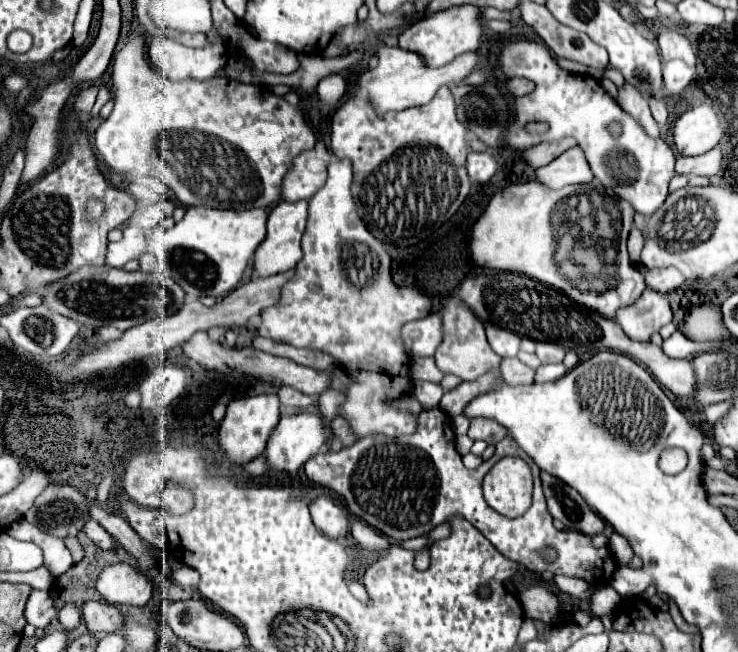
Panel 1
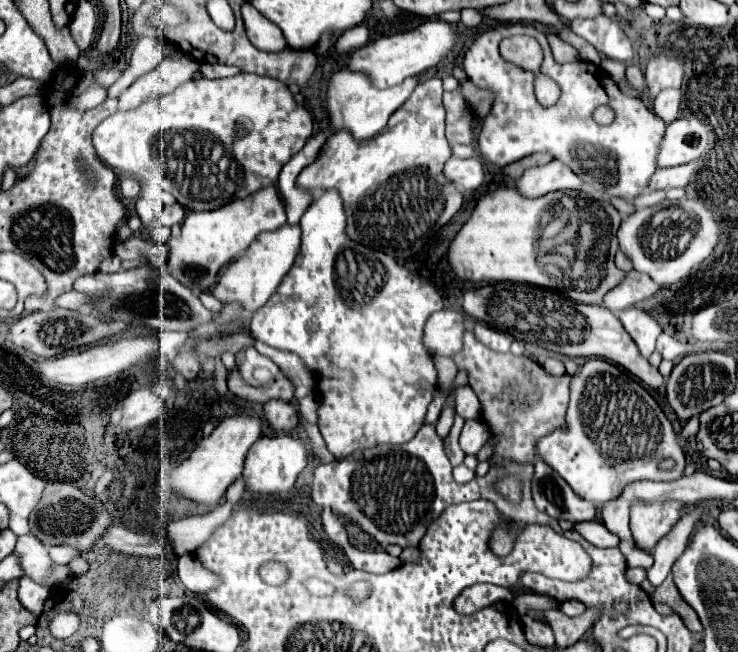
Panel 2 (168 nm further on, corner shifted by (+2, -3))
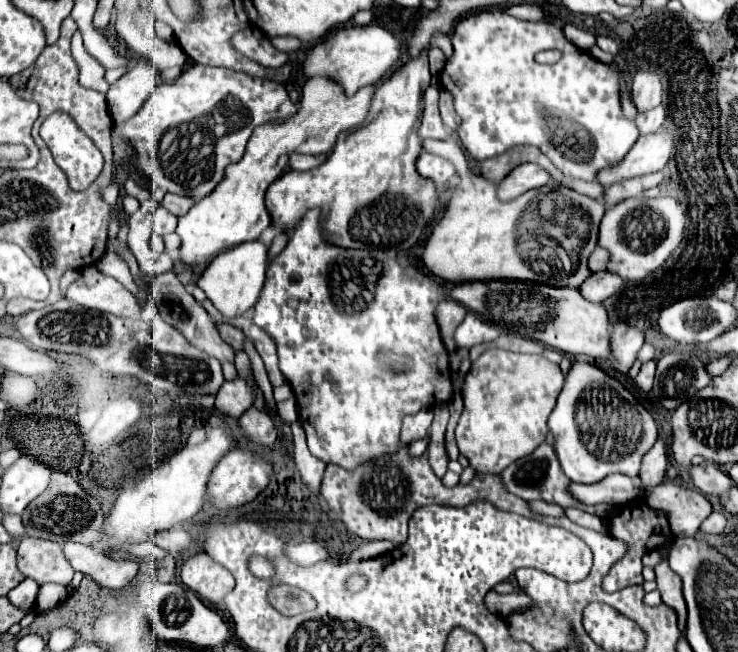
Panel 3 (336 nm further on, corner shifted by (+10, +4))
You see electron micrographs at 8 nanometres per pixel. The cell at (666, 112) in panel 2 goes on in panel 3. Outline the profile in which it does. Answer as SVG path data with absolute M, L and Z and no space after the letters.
M658 107L658 109L652 109L650 113L638 113L636 127L638 127L640 135L650 135L650 133L656 133L662 127L664 119L666 119L664 107Z

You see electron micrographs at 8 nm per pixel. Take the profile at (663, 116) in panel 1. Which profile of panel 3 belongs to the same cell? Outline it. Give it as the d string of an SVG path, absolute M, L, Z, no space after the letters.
M596 35L596 45L598 45L600 49L612 53L612 55L618 53L618 45L616 45L616 41L614 41L612 37L608 37L608 35Z

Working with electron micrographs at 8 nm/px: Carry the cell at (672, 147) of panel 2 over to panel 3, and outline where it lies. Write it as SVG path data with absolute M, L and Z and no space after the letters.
M666 131L638 137L634 147L626 153L626 157L618 165L606 167L598 173L598 183L602 187L608 187L624 179L656 173L664 169L664 165L668 163L672 147L674 147L674 137L672 133Z

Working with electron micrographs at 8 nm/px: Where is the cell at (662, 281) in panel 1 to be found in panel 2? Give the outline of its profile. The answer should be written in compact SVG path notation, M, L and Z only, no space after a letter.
M630 270L626 274L626 280L622 280L622 284L618 284L618 288L614 288L610 294L606 294L604 306L608 310L622 310L622 308L634 306L634 304L638 304L638 302L654 296L660 288L662 286L656 284L644 272Z

